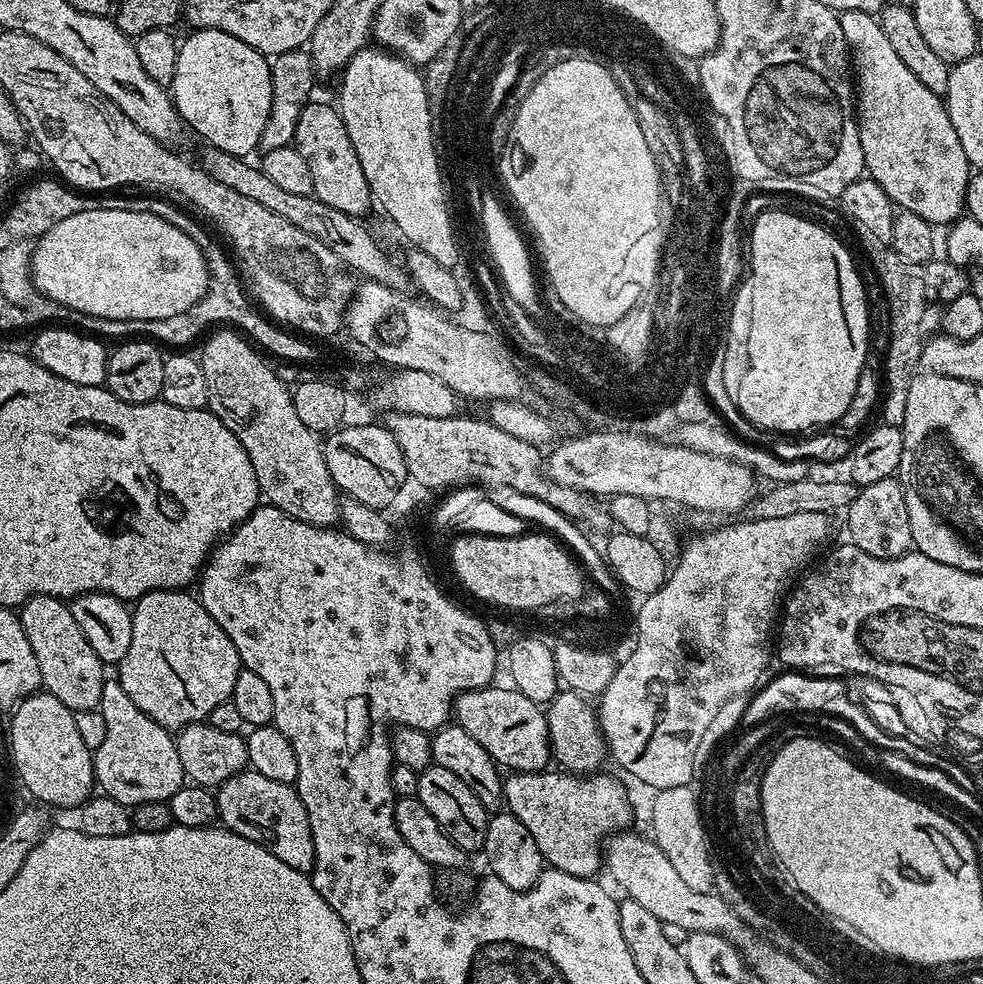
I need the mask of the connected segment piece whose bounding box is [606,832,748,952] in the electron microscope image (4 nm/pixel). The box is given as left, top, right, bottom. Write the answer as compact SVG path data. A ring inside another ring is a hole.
M630 833L613 835L606 844L606 868L612 871L613 878L628 891L625 892L627 899L646 906L646 910L650 910L650 914L654 914L654 918L662 923L678 923L689 933L704 931L724 936L740 952L742 944L738 946L734 938L748 940L746 932L742 930L741 913L732 909L722 897L716 896L715 891L690 890L690 886L678 878L678 870L674 870L670 858L666 858L657 844L651 839L643 840Z

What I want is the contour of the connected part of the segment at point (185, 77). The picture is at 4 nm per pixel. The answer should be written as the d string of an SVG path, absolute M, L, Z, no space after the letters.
M198 28L189 31L189 36L179 45L178 66L170 85L170 95L176 113L201 136L205 145L217 148L231 156L247 157L260 147L262 130L270 118L273 106L272 65L269 57L254 50L246 42L234 38L217 28Z

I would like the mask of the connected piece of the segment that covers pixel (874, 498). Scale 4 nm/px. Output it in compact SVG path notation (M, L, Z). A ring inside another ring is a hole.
M899 479L883 480L865 484L859 489L857 497L846 509L848 515L848 532L851 543L858 550L874 558L893 560L913 551L910 534L910 514L906 510L906 494Z

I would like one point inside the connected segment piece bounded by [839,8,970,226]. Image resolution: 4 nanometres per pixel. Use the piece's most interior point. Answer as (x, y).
(908, 142)

